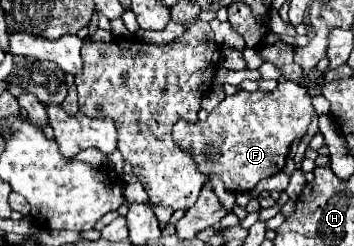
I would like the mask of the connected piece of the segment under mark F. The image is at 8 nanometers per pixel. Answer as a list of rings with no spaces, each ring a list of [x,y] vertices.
[[[279,81],[275,91],[263,93],[263,91],[239,91],[235,95],[227,95],[207,117],[207,121],[197,121],[197,123],[189,123],[189,121],[179,121],[173,127],[173,141],[181,147],[181,149],[191,149],[197,167],[205,173],[205,175],[219,175],[227,189],[233,193],[243,193],[243,191],[251,191],[261,179],[271,177],[275,173],[279,173],[285,167],[285,159],[289,153],[289,147],[295,139],[303,137],[307,131],[307,125],[311,123],[311,119],[315,117],[315,109],[311,105],[311,97],[305,91],[305,87],[293,83],[293,81]]]

